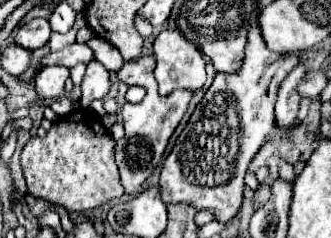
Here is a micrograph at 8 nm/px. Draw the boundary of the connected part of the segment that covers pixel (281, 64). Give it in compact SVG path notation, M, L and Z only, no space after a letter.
M251 18L251 30L249 30L249 40L245 48L245 60L243 66L237 74L217 74L213 84L207 88L201 104L197 104L195 112L191 114L187 126L183 128L183 134L175 142L171 154L163 162L161 168L161 198L165 204L189 204L195 210L209 210L215 214L217 222L229 222L241 202L243 202L243 176L245 170L249 168L251 158L257 154L261 144L265 142L267 134L275 128L275 100L277 100L277 90L285 76L297 66L299 58L295 54L273 54L267 50L261 34L259 34L259 24L257 18Z

